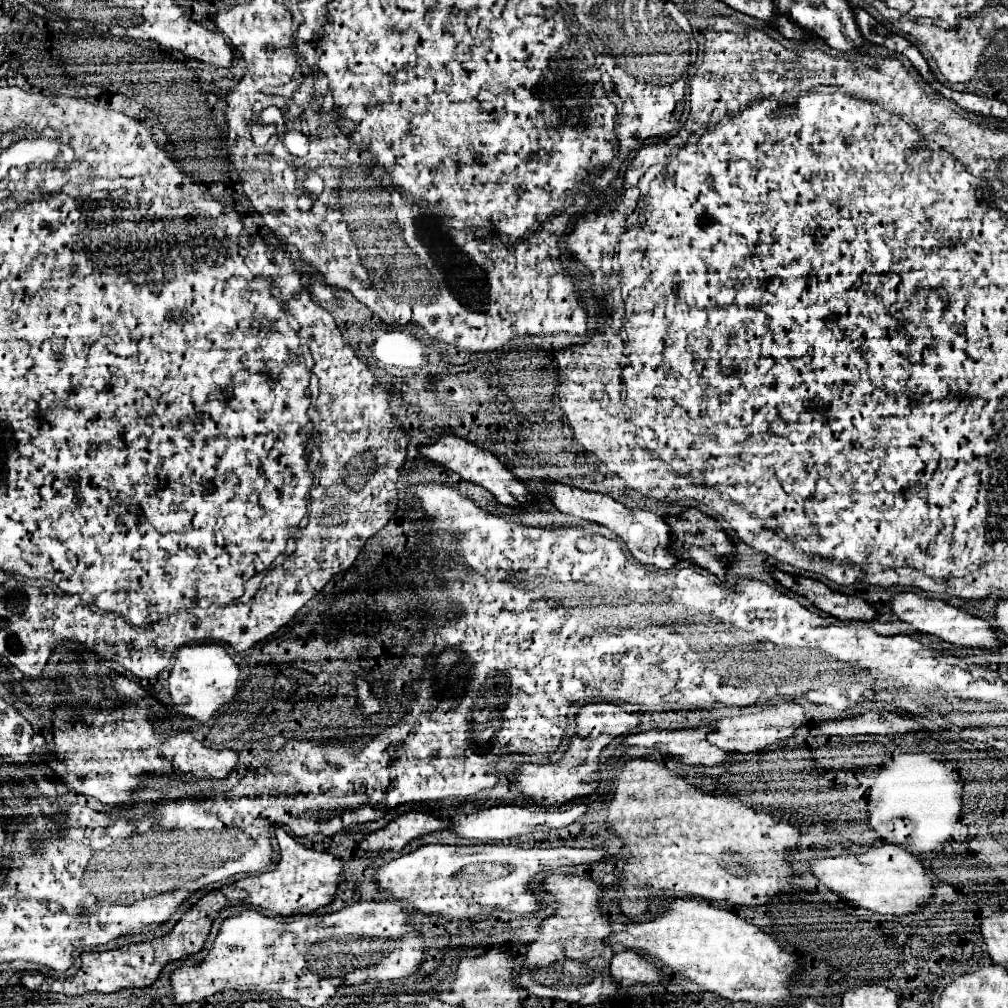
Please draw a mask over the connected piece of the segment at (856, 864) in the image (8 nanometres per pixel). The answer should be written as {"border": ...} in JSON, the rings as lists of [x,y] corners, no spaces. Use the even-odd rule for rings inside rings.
{"border":[[[896,844],[872,846],[864,854],[816,856],[810,860],[810,870],[836,896],[880,914],[902,916],[916,912],[932,896],[932,878],[924,866],[906,848]]]}

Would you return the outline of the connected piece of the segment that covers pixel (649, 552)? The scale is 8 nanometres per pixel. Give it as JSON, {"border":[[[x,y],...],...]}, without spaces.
{"border":[[[546,482],[546,498],[552,502],[554,508],[558,508],[560,512],[566,512],[570,516],[576,516],[580,520],[588,520],[588,522],[598,522],[608,526],[616,536],[620,536],[626,544],[626,548],[630,550],[630,554],[644,566],[654,566],[654,568],[672,568],[678,558],[666,552],[666,546],[670,544],[670,528],[666,526],[666,522],[650,510],[636,510],[636,508],[628,508],[620,502],[616,502],[612,496],[608,494],[600,494],[600,492],[586,492],[580,488],[572,488],[568,484],[560,484],[560,482]]]}

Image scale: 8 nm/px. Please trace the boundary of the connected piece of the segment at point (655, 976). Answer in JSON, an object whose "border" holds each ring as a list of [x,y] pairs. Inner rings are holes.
{"border":[[[634,950],[614,952],[610,960],[610,974],[618,986],[630,986],[636,982],[648,982],[648,984],[662,982],[660,970],[654,964],[646,962]]]}

